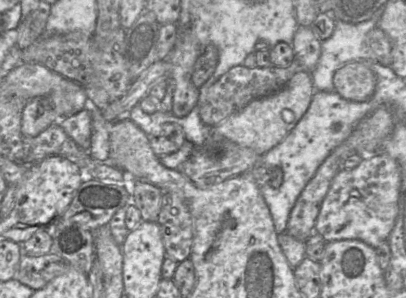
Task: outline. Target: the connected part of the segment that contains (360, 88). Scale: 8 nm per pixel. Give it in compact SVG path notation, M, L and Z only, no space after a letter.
M355 61L335 71L333 85L342 98L364 102L370 99L375 92L376 77L365 63Z

